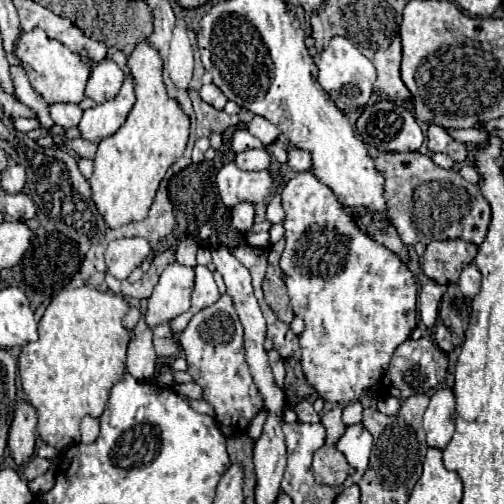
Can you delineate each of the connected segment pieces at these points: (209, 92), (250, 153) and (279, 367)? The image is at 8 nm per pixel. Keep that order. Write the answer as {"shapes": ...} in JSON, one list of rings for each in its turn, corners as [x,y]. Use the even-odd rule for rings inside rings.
{"shapes":[[[[204,84],[202,90],[200,90],[200,96],[202,96],[204,102],[212,104],[212,106],[218,108],[218,110],[224,110],[224,106],[226,106],[226,102],[228,102],[226,96],[222,94],[222,90],[220,90],[216,84]]],[[[246,150],[246,152],[240,152],[234,162],[242,170],[268,170],[270,154],[266,150]]],[[[270,350],[268,352],[268,360],[270,360],[270,368],[272,368],[272,374],[274,374],[276,386],[284,388],[284,362],[282,362],[280,354],[276,350]]]]}

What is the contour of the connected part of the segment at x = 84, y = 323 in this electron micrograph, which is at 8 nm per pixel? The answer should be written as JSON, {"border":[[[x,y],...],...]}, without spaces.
{"border":[[[90,286],[62,290],[48,304],[42,320],[38,322],[40,338],[22,348],[18,372],[26,398],[38,412],[38,434],[44,444],[56,448],[58,452],[80,442],[80,420],[84,416],[98,418],[102,414],[112,384],[126,372],[126,350],[130,342],[130,332],[122,326],[122,316],[126,310],[128,304],[124,298],[110,292],[98,292]]]}

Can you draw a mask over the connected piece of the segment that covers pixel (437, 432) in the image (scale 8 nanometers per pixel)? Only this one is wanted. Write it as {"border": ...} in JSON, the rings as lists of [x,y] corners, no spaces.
{"border":[[[438,388],[432,398],[430,406],[424,414],[424,430],[426,442],[430,448],[444,450],[448,440],[454,436],[454,394],[452,390]]]}

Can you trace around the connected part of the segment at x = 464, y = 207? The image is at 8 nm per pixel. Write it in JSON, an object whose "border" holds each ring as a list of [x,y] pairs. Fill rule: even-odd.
{"border":[[[386,152],[374,158],[376,168],[386,178],[386,200],[390,208],[390,218],[394,222],[394,228],[398,230],[398,236],[404,244],[428,244],[432,240],[448,240],[448,238],[462,238],[468,242],[474,242],[476,246],[484,242],[488,234],[488,224],[492,218],[488,200],[480,194],[480,188],[474,184],[468,184],[456,170],[444,170],[432,162],[430,156],[424,156],[420,152]]]}

